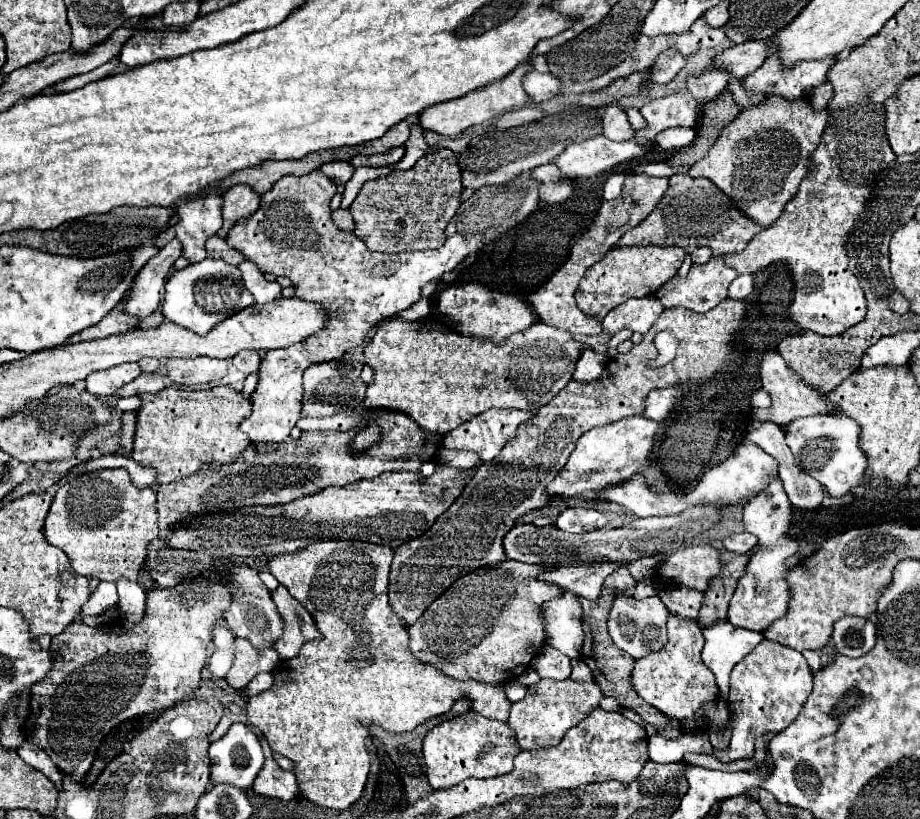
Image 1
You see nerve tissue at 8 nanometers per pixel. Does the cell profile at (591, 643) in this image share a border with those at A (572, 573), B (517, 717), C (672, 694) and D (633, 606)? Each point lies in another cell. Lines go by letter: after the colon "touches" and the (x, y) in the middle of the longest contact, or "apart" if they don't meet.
A: touches (591, 600)
B: touches (600, 687)
C: touches (651, 704)
D: touches (612, 637)

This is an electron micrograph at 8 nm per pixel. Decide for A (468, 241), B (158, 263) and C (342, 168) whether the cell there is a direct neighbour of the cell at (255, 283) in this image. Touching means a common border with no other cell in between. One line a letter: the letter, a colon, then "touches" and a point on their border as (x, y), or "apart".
A: touches (254, 264)
B: apart
C: apart

